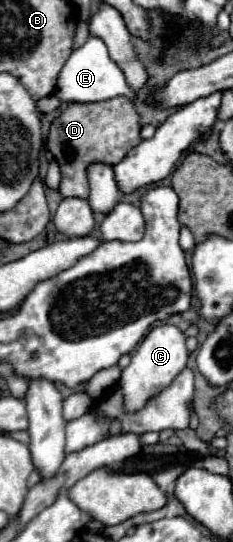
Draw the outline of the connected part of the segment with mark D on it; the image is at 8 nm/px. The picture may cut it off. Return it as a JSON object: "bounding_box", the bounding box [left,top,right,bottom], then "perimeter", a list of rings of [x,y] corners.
{"bounding_box":[47,97,141,197],"perimeter":[[[113,97],[97,103],[67,103],[59,109],[59,115],[51,121],[47,135],[47,149],[59,163],[61,197],[89,197],[89,181],[87,169],[93,163],[113,165],[119,163],[129,149],[133,149],[141,137],[141,121],[139,113],[131,99]]]}

